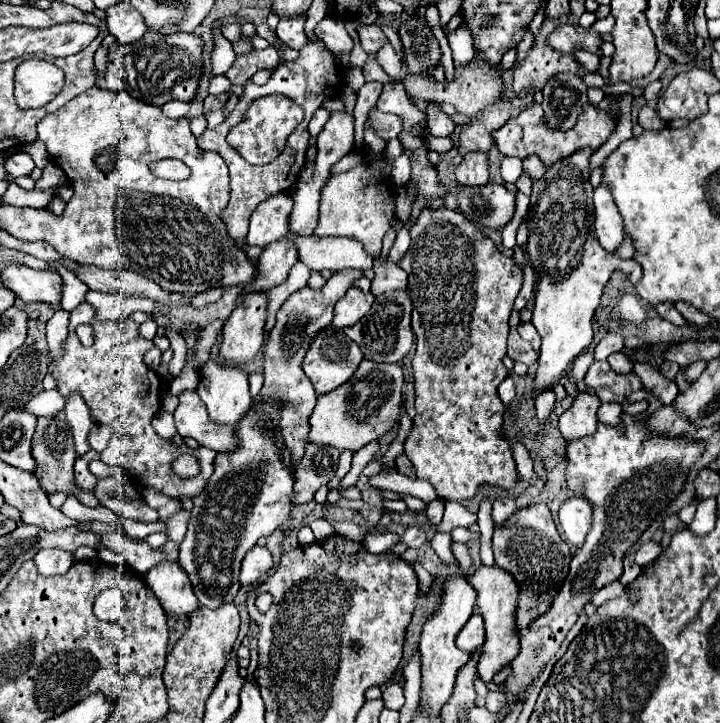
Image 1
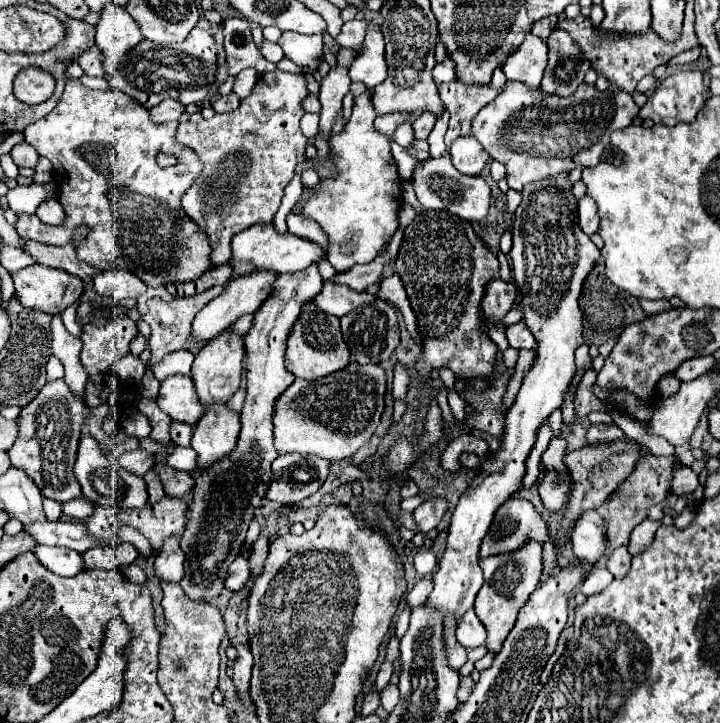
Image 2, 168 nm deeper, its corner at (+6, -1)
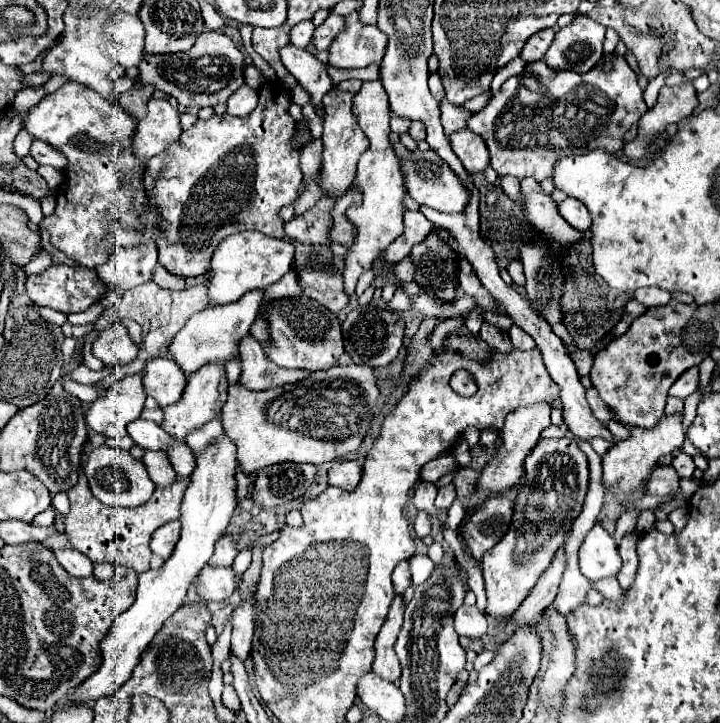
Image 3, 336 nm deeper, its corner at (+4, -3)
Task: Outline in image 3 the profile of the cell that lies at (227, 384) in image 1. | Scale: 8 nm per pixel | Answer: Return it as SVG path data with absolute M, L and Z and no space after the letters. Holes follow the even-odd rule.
M223 435L201 455L197 455L197 469L191 477L191 485L187 487L183 505L181 505L181 517L179 517L183 525L181 539L175 545L173 555L159 569L155 571L149 569L139 575L135 603L117 617L109 635L101 641L101 651L103 651L101 667L75 689L75 693L71 695L71 701L93 703L103 695L115 693L115 689L121 687L131 677L131 671L139 663L143 649L151 643L151 639L161 629L161 625L183 605L187 587L195 581L197 573L211 559L213 545L221 539L237 507L235 485L237 485L235 483L235 445L231 443L231 439L227 439L227 435Z

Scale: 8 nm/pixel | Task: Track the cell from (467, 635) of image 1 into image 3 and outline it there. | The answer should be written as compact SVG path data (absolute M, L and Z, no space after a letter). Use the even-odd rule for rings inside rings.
M473 605L473 607L459 607L455 611L455 631L463 637L481 637L487 631L487 619L485 615Z

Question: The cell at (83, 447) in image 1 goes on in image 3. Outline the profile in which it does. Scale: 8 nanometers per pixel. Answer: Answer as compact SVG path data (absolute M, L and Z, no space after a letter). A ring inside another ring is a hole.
M101 445L97 449L91 451L87 463L85 463L85 475L89 479L89 487L93 491L93 495L105 503L105 505L113 505L113 507L139 507L145 501L149 501L149 497L153 495L153 481L147 475L147 469L141 461L133 459L127 451L123 449L113 449L109 445Z

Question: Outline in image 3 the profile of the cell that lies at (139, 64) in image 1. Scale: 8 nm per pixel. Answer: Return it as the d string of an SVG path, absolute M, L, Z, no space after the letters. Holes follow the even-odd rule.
M207 31L197 39L191 51L179 55L145 55L139 63L141 75L137 83L151 83L185 107L215 107L227 103L231 93L245 83L243 69L245 57L233 39L219 31Z

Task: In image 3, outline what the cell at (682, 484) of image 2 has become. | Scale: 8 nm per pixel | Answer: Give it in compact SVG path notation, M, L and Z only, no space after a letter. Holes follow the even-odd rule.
M667 465L653 467L649 473L649 479L645 481L645 493L647 495L663 497L663 495L675 493L677 489L679 489L679 475L671 465L669 467Z

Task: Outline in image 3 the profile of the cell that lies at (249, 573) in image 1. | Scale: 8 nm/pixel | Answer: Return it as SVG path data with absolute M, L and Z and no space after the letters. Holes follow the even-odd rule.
M203 567L197 575L197 595L203 601L225 601L233 595L235 581L229 567Z

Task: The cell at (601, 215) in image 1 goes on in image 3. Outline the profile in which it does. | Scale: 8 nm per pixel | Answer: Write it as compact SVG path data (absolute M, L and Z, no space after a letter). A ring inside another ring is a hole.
M567 197L565 201L557 203L557 211L577 231L585 231L591 227L591 215L589 215L587 207L583 207L583 203L579 203L579 199Z

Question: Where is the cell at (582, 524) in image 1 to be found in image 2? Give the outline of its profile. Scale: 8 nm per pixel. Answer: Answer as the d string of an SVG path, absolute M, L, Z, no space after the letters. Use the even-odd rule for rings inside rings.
M597 511L583 513L571 529L571 545L577 559L595 565L607 547L603 517Z

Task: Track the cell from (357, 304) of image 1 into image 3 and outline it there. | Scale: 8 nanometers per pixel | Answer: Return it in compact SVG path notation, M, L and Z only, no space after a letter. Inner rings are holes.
M285 237L285 241L295 247L295 257L293 257L291 269L297 275L297 281L303 289L303 295L319 301L331 313L339 313L349 303L349 297L343 291L343 267L345 267L343 257L333 255L331 245L317 245L317 247L315 245L305 245L305 243L301 245L299 241L293 241L289 237Z

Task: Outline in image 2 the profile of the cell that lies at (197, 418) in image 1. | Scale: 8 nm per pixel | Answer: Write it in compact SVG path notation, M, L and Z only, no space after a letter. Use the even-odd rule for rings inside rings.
M185 375L167 377L161 383L159 397L157 397L157 405L173 421L181 421L181 423L187 423L191 427L195 427L195 423L205 413L205 411L201 411L205 407L197 399L195 385L193 385L191 377L185 377Z

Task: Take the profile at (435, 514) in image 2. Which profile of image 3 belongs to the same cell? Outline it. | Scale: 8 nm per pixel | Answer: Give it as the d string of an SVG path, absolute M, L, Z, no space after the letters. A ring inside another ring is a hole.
M451 481L451 483L445 483L445 485L439 487L437 499L435 499L435 507L437 507L437 509L441 509L441 507L449 509L449 505L453 503L453 499L455 499L455 485L453 485L453 481Z

